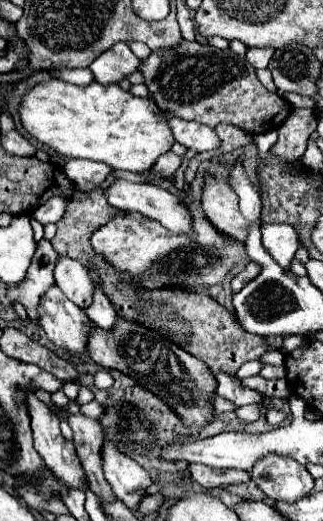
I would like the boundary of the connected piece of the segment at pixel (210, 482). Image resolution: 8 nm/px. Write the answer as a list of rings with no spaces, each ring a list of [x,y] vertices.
[[[189,464],[189,472],[197,484],[203,488],[217,488],[217,486],[229,486],[247,482],[251,476],[245,470],[233,470],[233,468],[211,468],[203,464]]]

